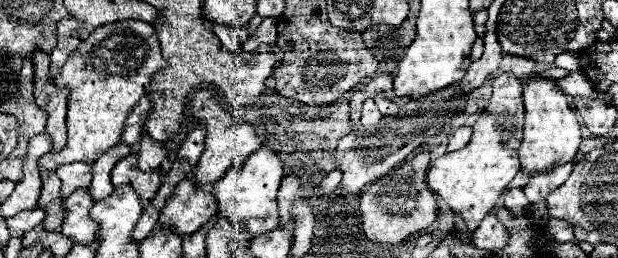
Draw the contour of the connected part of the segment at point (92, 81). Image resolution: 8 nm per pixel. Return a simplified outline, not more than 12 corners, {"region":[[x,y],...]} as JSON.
{"region":[[119,21],[71,53],[67,145],[93,163],[165,69],[155,27]]}

